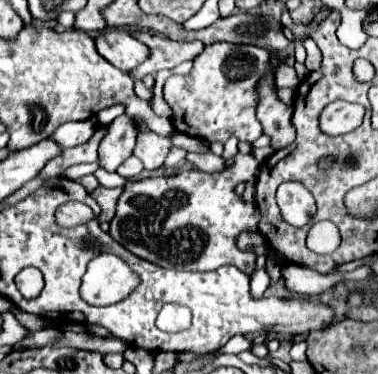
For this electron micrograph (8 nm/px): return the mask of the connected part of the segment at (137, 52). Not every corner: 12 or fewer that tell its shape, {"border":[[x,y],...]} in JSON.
{"border":[[122,29],[96,37],[98,53],[122,71],[148,57],[148,47]]}

